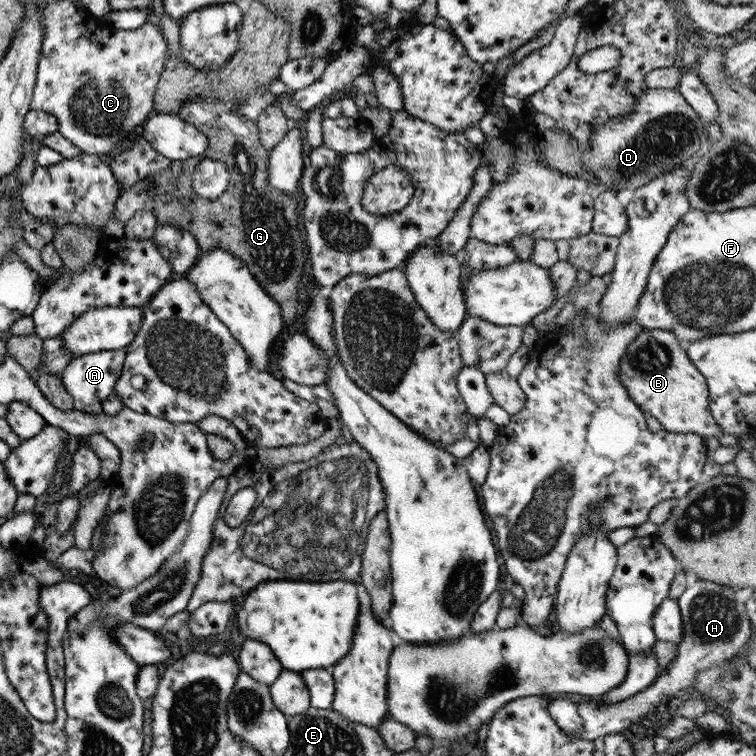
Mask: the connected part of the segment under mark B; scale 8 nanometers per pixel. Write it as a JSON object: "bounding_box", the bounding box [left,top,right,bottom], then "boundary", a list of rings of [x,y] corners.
{"bounding_box":[619,330,725,438],"boundary":[[[664,330],[642,332],[624,352],[619,378],[630,398],[654,416],[668,434],[691,433],[702,438],[725,434],[709,409],[706,378],[690,360],[673,333]]]}

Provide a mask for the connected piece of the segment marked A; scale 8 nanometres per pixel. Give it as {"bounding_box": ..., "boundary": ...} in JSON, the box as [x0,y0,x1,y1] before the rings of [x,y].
{"bounding_box":[61,349,126,415],"boundary":[[[126,349],[104,350],[97,353],[83,354],[73,359],[61,373],[62,384],[72,395],[74,409],[86,411],[92,415],[100,414],[102,402],[111,392],[114,392],[116,382],[122,375],[126,361]]]}

